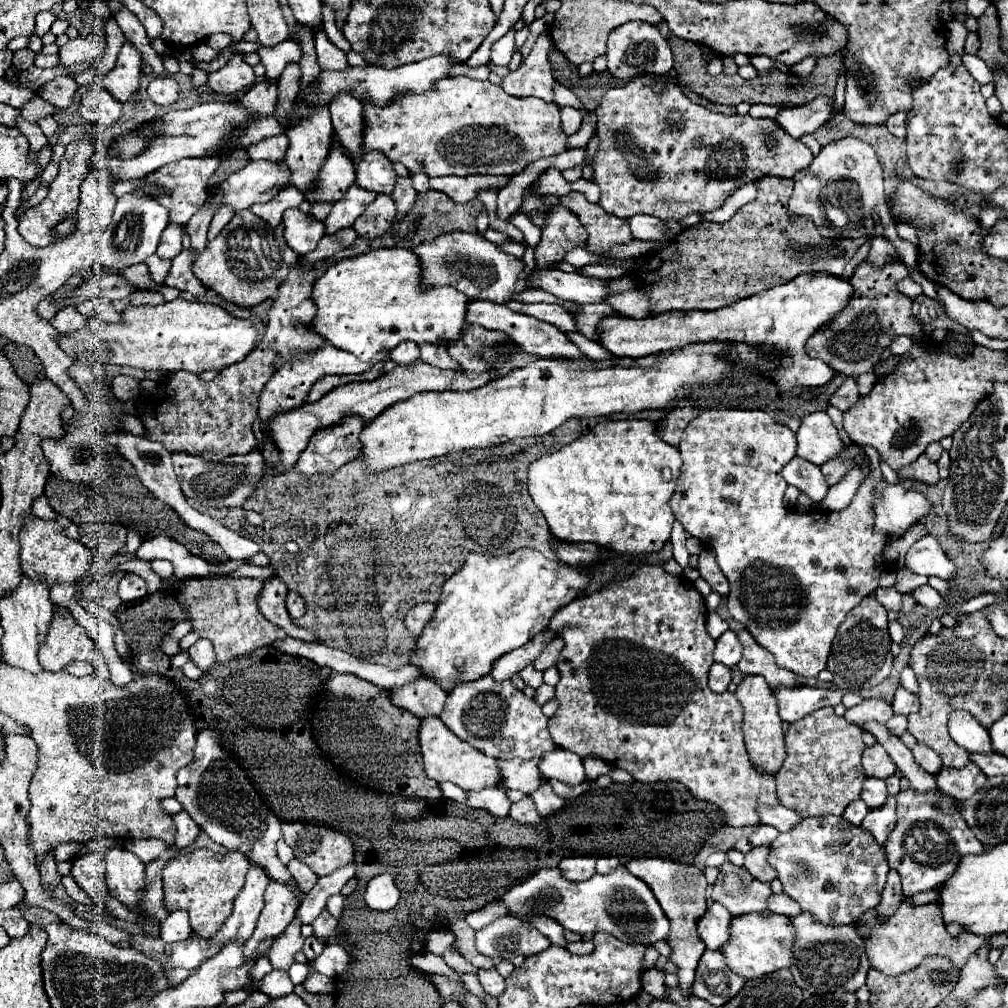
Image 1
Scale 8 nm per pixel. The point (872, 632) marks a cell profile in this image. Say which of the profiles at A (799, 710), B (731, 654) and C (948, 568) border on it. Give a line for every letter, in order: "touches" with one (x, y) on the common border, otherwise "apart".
A: touches (838, 688)
B: apart
C: apart

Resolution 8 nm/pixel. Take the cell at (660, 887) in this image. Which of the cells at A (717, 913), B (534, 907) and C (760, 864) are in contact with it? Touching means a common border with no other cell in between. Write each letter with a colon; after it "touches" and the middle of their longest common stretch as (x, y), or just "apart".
A: touches (696, 928)
B: touches (653, 897)
C: apart

